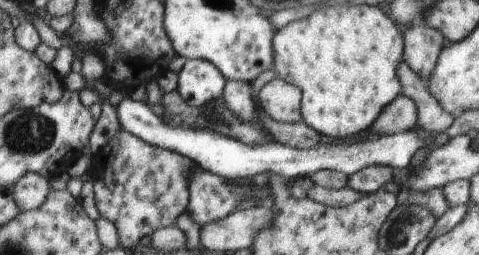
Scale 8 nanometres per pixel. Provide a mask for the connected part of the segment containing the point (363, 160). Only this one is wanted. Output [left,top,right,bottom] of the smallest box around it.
[113,95,449,181]

